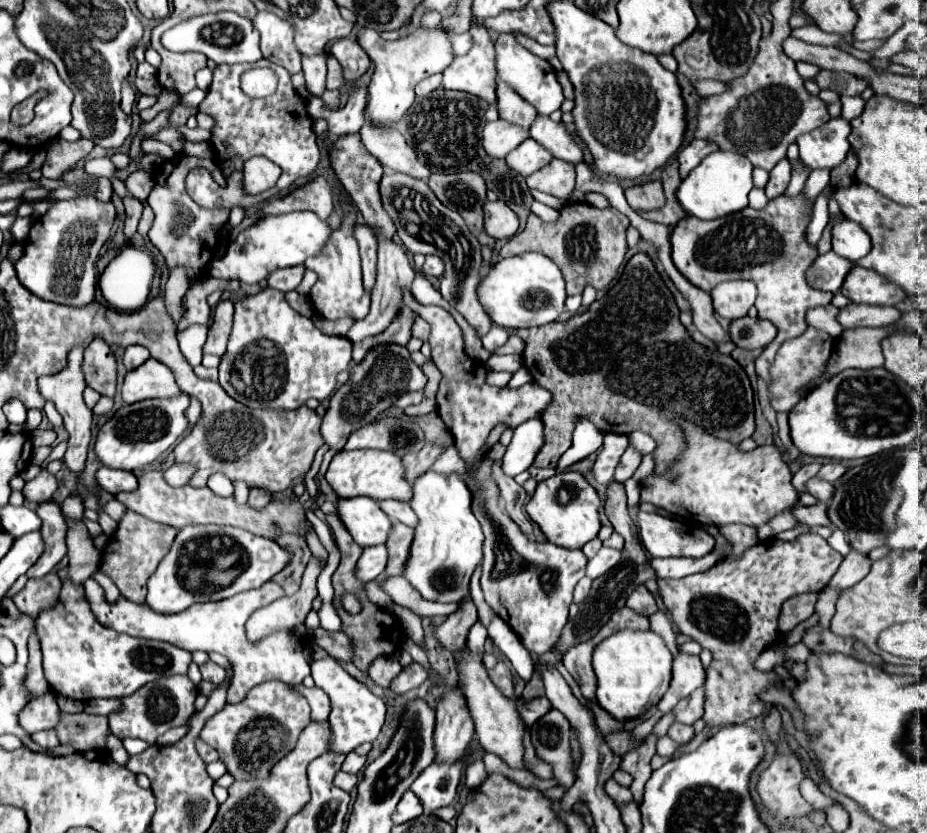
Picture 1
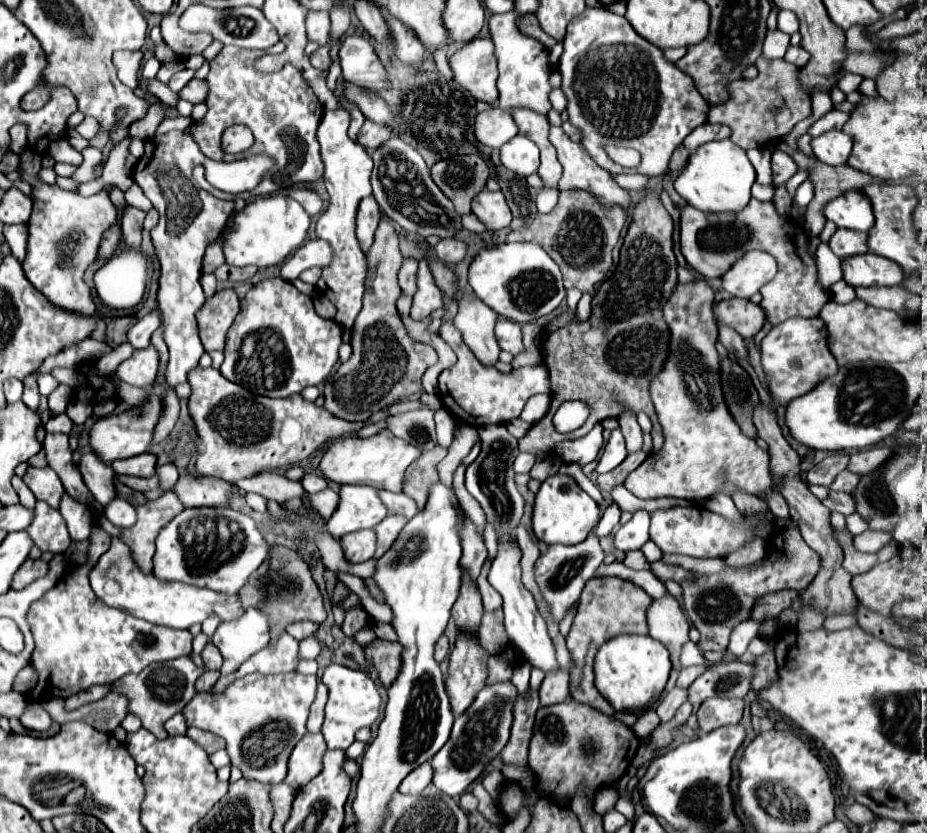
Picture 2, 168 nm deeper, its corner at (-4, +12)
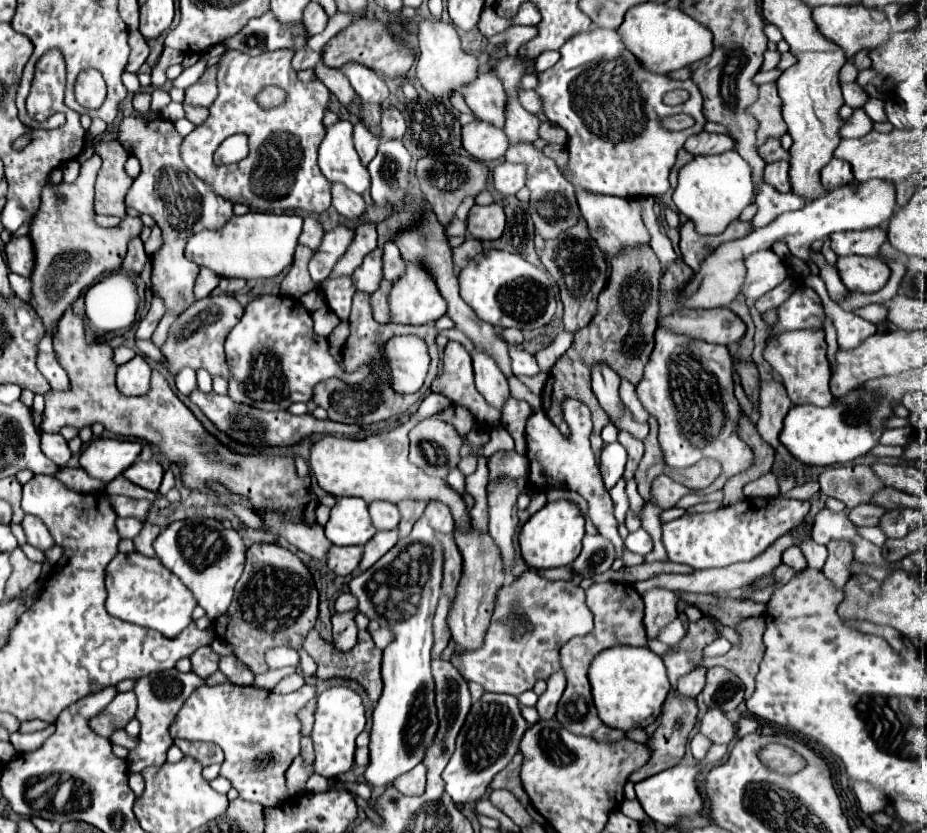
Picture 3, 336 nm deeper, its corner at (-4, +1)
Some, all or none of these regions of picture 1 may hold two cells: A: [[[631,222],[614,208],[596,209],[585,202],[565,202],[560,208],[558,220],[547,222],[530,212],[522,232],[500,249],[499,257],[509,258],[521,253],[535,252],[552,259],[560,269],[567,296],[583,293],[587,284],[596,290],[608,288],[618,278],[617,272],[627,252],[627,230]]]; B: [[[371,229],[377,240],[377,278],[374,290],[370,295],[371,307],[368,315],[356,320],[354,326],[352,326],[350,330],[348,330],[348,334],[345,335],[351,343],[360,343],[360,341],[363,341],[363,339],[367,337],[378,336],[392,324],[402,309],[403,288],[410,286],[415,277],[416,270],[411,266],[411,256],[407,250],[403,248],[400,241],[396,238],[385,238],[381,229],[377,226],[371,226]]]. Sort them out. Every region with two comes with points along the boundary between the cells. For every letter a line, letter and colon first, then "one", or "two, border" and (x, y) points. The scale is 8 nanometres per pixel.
A: one
B: one

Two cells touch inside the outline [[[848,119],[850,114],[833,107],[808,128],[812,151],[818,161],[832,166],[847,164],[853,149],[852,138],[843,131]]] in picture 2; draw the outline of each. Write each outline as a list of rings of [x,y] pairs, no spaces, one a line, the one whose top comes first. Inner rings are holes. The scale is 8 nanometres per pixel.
[[[833,107],[832,110],[829,110],[825,115],[822,115],[822,117],[808,128],[807,133],[812,138],[816,138],[828,131],[843,130],[848,119],[850,119],[850,114]]]
[[[833,130],[812,138],[812,151],[818,161],[825,165],[847,164],[850,152],[853,149],[852,138],[849,138],[843,130]]]

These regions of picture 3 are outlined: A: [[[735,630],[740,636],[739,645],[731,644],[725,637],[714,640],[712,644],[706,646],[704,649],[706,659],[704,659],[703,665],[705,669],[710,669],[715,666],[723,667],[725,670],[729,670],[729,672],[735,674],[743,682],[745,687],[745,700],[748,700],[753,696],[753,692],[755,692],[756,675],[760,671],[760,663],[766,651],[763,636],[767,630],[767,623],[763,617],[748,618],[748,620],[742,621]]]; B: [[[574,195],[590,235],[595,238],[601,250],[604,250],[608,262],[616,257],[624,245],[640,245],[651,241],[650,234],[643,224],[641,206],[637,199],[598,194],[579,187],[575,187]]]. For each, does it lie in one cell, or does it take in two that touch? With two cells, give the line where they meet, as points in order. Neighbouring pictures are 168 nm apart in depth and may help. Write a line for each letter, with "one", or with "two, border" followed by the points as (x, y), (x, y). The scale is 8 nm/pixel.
A: two, border (732, 644), (731, 648), (723, 655), (706, 658)
B: one

